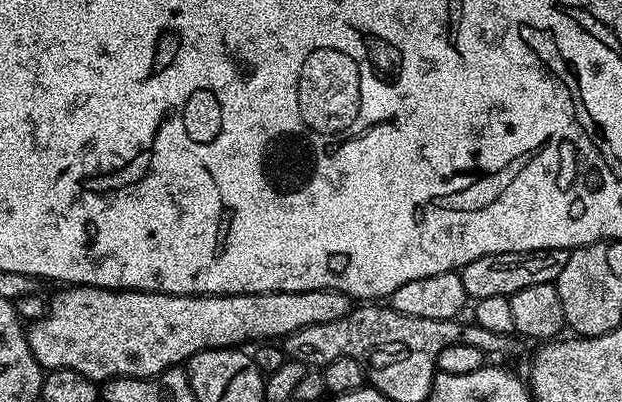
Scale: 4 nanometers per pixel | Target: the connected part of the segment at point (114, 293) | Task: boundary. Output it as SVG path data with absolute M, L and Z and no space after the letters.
M68 285L60 294L55 294L47 302L47 311L38 320L26 327L27 343L33 356L39 361L44 371L72 370L81 372L81 376L89 376L96 384L102 384L108 378L151 378L170 368L186 363L197 352L202 350L221 350L224 348L239 348L243 342L258 343L260 340L282 340L287 335L297 332L301 328L309 328L309 324L329 324L329 320L341 320L353 302L348 295L336 290L310 290L309 292L273 292L272 294L208 294L206 296L192 296L190 294L151 294L147 290L102 290L99 286Z

